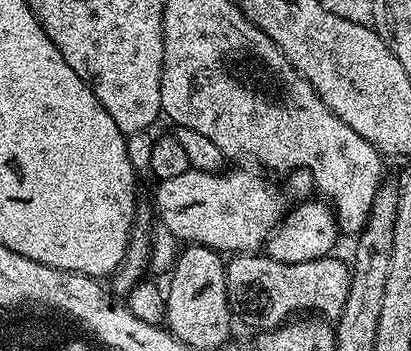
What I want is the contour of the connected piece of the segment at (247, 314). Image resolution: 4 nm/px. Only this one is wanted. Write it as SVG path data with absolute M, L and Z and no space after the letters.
M236 253L226 263L226 293L228 305L232 308L233 316L252 327L260 327L261 332L270 331L273 327L281 327L293 317L301 313L311 313L316 317L323 317L329 321L340 318L342 309L346 305L346 293L350 293L352 272L349 264L337 257L325 257L314 261L301 263L283 263L274 261L267 253Z

